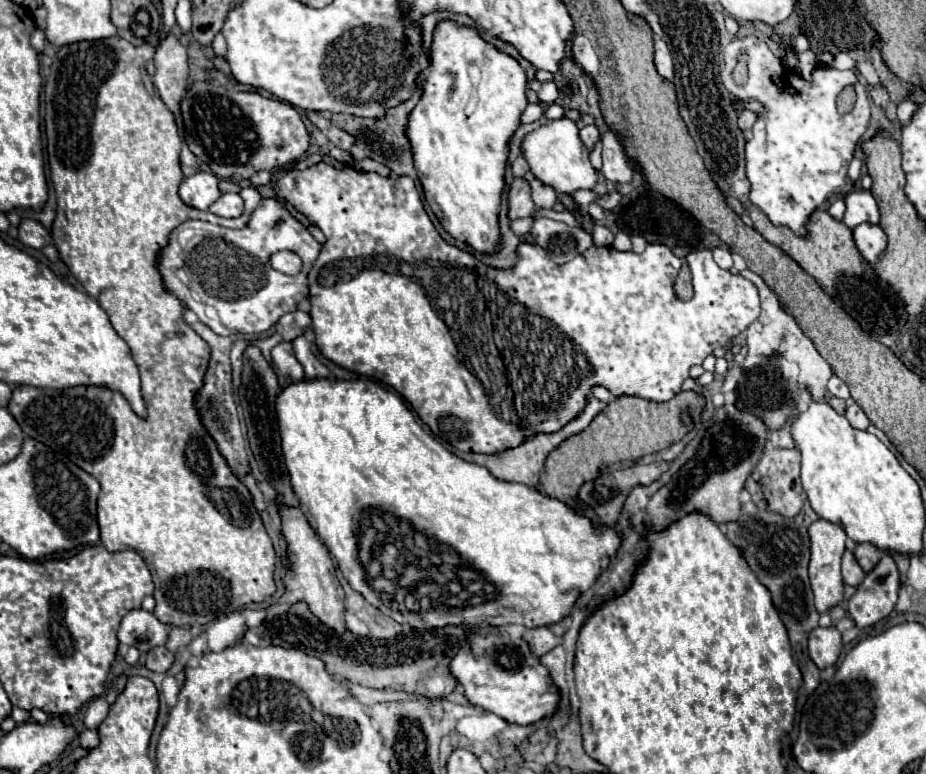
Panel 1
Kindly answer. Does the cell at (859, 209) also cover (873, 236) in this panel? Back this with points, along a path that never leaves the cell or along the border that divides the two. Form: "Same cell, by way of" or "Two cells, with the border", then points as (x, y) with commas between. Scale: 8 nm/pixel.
Two cells, with the border (853, 231), (857, 226), (859, 226), (859, 224), (864, 224), (865, 222), (871, 224), (879, 224)

